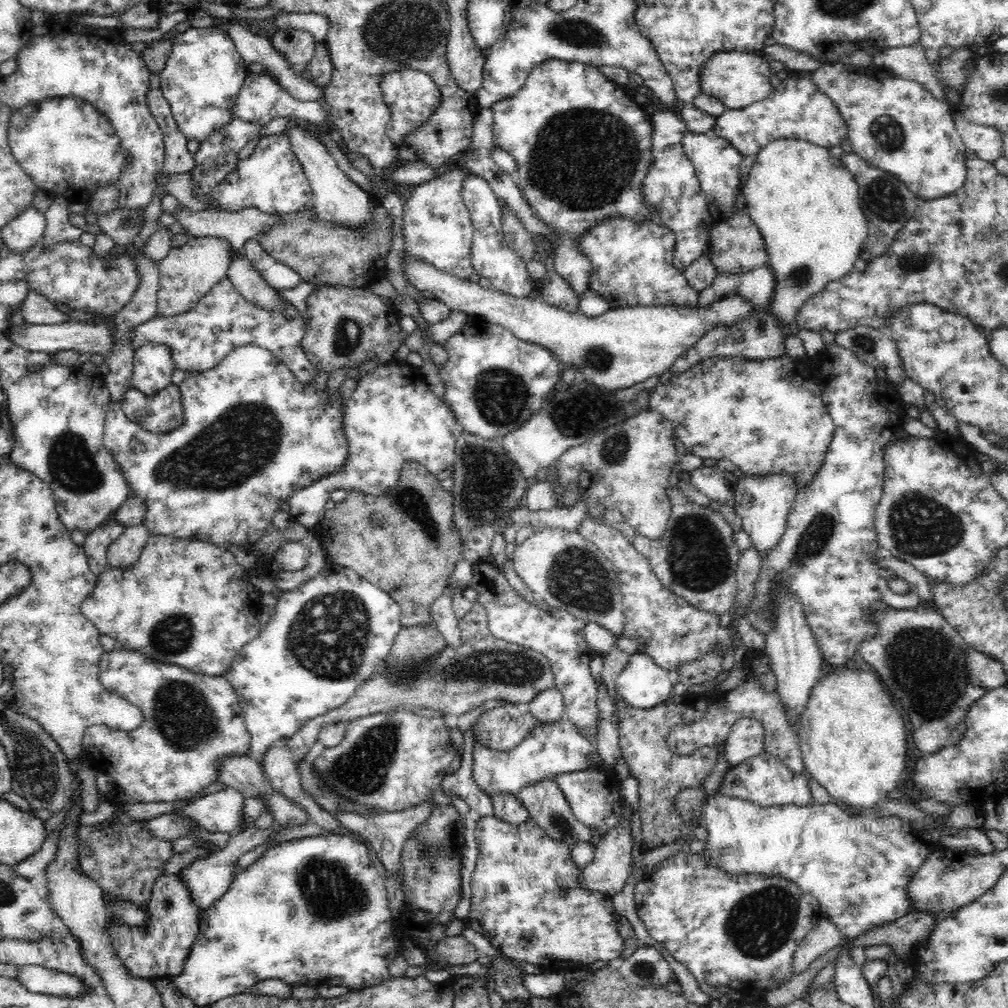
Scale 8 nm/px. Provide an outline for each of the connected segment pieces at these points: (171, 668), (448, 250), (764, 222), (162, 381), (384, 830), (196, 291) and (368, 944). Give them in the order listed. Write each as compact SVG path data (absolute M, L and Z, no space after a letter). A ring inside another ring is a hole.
M118 646L112 652L102 651L98 659L98 674L102 687L137 706L144 717L134 730L118 731L104 725L88 727L82 745L92 752L93 760L112 777L130 801L172 802L196 797L219 786L217 760L222 756L249 755L252 737L245 723L244 711L236 691L225 676L195 674L176 663L158 662L142 651Z
M446 165L447 173L436 180L415 185L404 206L404 250L408 256L434 266L442 273L460 279L474 279L475 266L471 257L473 224L461 196L467 173L463 168Z
M778 138L766 143L765 146L760 149L760 152L756 154L756 161L752 164L752 169L746 180L746 186L743 187L744 204L742 207L743 211L750 216L750 219L754 221L756 227L760 229L760 233L762 233L764 247L766 247L766 253L768 253L767 263L770 264L776 276L776 288L771 307L775 317L783 326L790 326L790 324L795 321L797 310L808 298L818 294L829 282L832 282L833 279L842 278L846 274L853 272L853 268L857 268L858 262L860 261L860 254L862 254L865 248L865 239L868 236L869 223L860 207L859 201L859 186L854 175L843 166L840 159L830 155L827 147L817 146L815 143L808 142L806 139Z
M144 343L133 356L132 386L152 394L172 383L174 354L167 343Z
M424 801L416 806L406 808L406 810L398 812L378 811L377 813L374 811L369 815L346 811L340 813L340 811L338 811L335 814L335 819L345 830L350 830L366 838L376 851L379 860L385 866L385 870L390 870L396 877L397 861L401 857L403 842L411 834L413 827L415 827L417 823L424 822L425 819L428 818L430 811L436 805L438 804Z
M190 237L182 246L172 247L157 265L160 288L157 292L158 317L183 313L193 307L217 281L227 277L231 264L231 244L222 237Z
M329 833L328 835L308 836L282 841L263 852L253 864L244 870L240 870L235 875L235 880L228 893L224 894L219 901L214 902L212 906L203 909L200 934L196 937L195 944L192 945L190 956L184 961L182 972L171 978L170 984L192 1001L194 1005L200 1007L210 1006L213 1002L227 996L242 994L248 987L265 978L278 978L292 986L301 984L312 987L321 984L326 986L349 986L350 991L376 986L391 977L388 973L388 964L398 954L403 954L402 944L404 939L392 935L393 924L395 924L396 920L392 917L392 912L388 905L390 904L388 893L386 892L385 880L382 879L382 876L376 870L376 866L370 860L366 845L352 837L348 837L348 835ZM328 912L348 912L348 914L344 914L340 918L334 918L334 920L330 920L328 916L324 916L324 918L318 916L318 914L328 914Z

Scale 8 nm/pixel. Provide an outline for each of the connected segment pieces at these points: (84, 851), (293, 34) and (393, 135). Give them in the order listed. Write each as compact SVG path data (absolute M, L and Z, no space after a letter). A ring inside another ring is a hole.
M120 814L101 823L81 825L77 830L78 872L84 873L85 877L92 879L97 886L100 886L104 896L109 897L110 905L132 904L144 909L150 900L152 886L157 882L156 878L163 874L164 862L174 854L172 840L158 840L152 836L144 827L146 822L146 819L130 820L126 818L125 814Z
M289 28L278 29L272 36L274 48L284 55L284 58L294 72L302 74L307 63L315 53L316 39L312 31Z
M406 67L404 70L392 71L380 75L380 88L383 92L385 105L389 109L386 135L389 141L399 148L407 146L407 138L415 131L422 130L432 114L443 101L440 87L427 72Z

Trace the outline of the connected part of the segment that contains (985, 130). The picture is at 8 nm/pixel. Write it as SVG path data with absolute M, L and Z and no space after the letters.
M957 110L954 111L954 119L965 149L972 152L975 158L995 162L1002 156L1003 137L1000 131L992 126L972 124Z

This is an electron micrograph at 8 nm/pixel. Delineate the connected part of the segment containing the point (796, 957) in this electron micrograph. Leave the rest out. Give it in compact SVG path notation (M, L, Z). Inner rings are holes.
M822 915L822 918L816 922L815 928L803 938L794 951L791 972L794 975L804 972L814 959L838 946L843 938L837 926L828 917Z

